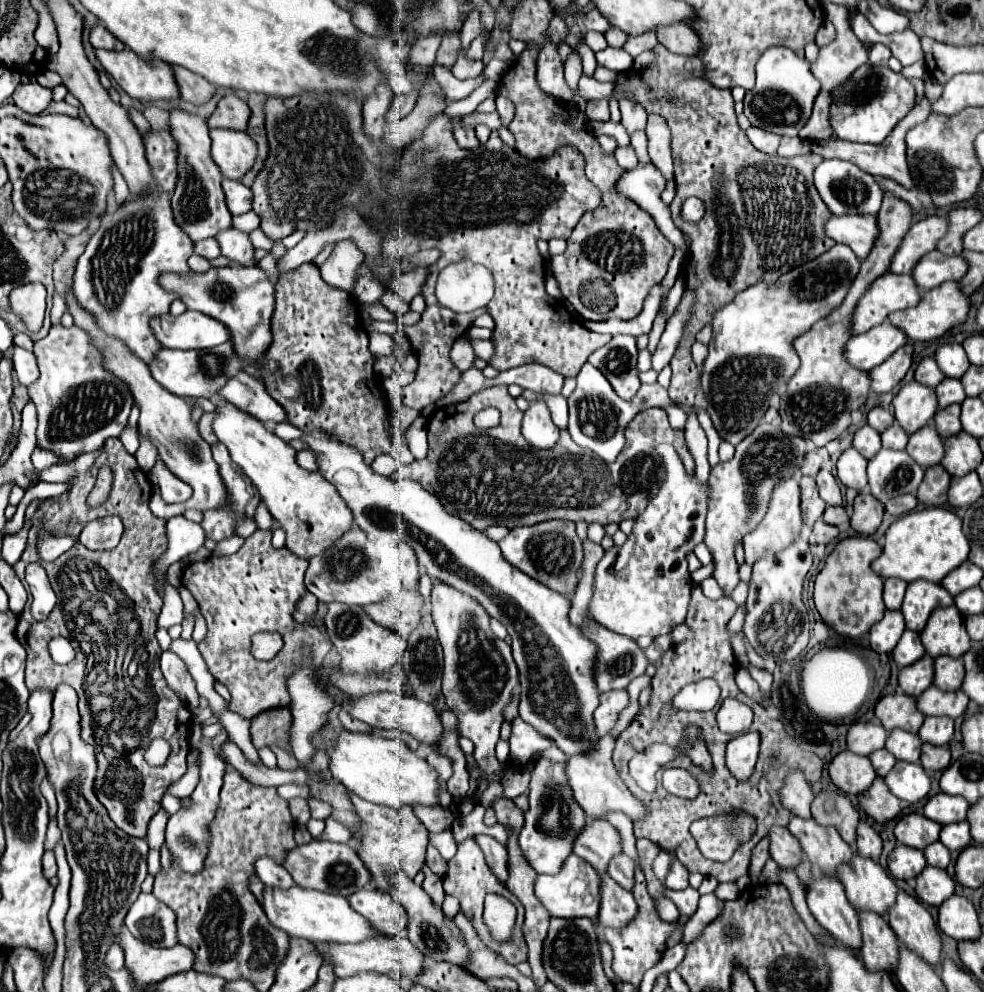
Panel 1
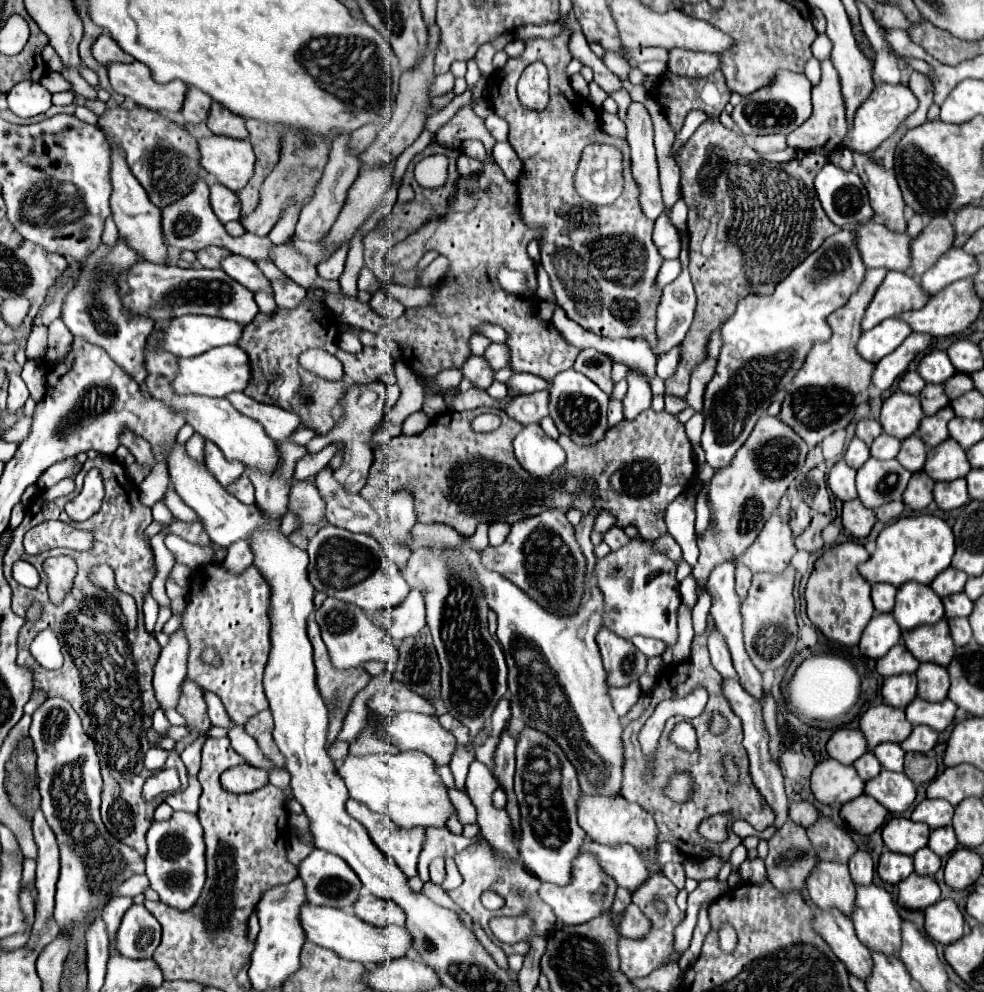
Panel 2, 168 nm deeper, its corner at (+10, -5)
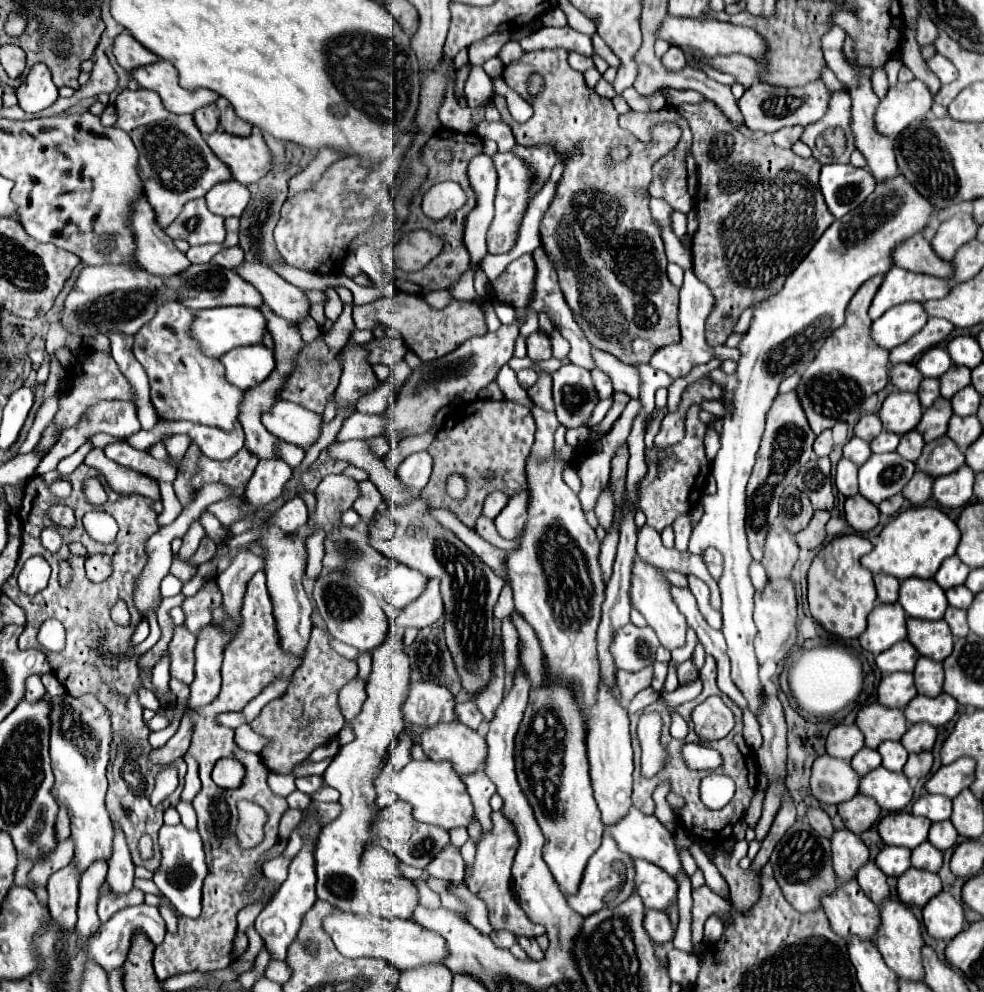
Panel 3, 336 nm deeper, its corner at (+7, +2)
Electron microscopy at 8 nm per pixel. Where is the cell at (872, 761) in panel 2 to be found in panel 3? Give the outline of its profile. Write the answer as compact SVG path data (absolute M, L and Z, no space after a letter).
M863 747L863 749L851 759L851 767L853 767L861 777L867 775L869 771L877 769L879 765L881 765L881 755L879 755L879 751L867 749L867 747Z

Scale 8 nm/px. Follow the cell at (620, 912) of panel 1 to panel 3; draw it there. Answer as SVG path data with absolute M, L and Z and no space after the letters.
M649 909L647 915L645 915L645 929L649 933L649 937L659 943L659 945L667 945L673 941L675 937L675 931L673 931L673 925L667 917L667 913L661 913L661 911L653 911Z

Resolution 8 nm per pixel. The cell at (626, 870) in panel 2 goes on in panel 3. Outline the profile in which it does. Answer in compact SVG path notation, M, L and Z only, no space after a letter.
M635 859L635 885L647 909L667 911L677 903L677 881L657 865Z

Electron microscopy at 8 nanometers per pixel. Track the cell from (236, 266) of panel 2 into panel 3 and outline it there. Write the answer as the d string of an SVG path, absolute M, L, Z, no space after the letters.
M243 263L237 267L237 273L263 295L263 303L275 315L287 319L293 327L299 327L309 317L311 303L305 291L291 285L269 267L259 263Z

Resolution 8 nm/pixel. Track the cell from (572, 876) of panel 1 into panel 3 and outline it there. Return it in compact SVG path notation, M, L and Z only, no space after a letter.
M605 835L601 847L587 863L577 895L567 895L567 903L583 917L589 917L591 913L603 909L603 897L623 883L623 879L611 867L611 863L617 859L629 863L629 857L615 845L615 839L611 835Z

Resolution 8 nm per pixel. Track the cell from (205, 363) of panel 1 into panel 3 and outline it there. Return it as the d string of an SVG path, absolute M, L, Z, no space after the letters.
M265 345L231 349L221 357L221 363L225 365L229 383L243 391L255 387L259 381L265 381L265 377L275 369L273 349L267 349Z

